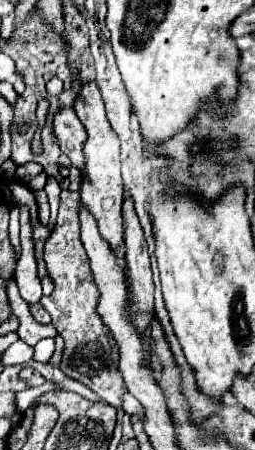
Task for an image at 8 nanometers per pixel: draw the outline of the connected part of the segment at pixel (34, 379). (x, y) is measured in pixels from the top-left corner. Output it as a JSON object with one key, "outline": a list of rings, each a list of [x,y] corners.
{"outline":[[[23,369],[19,377],[21,377],[29,387],[39,387],[39,385],[45,383],[45,377],[41,377],[35,369]]]}

